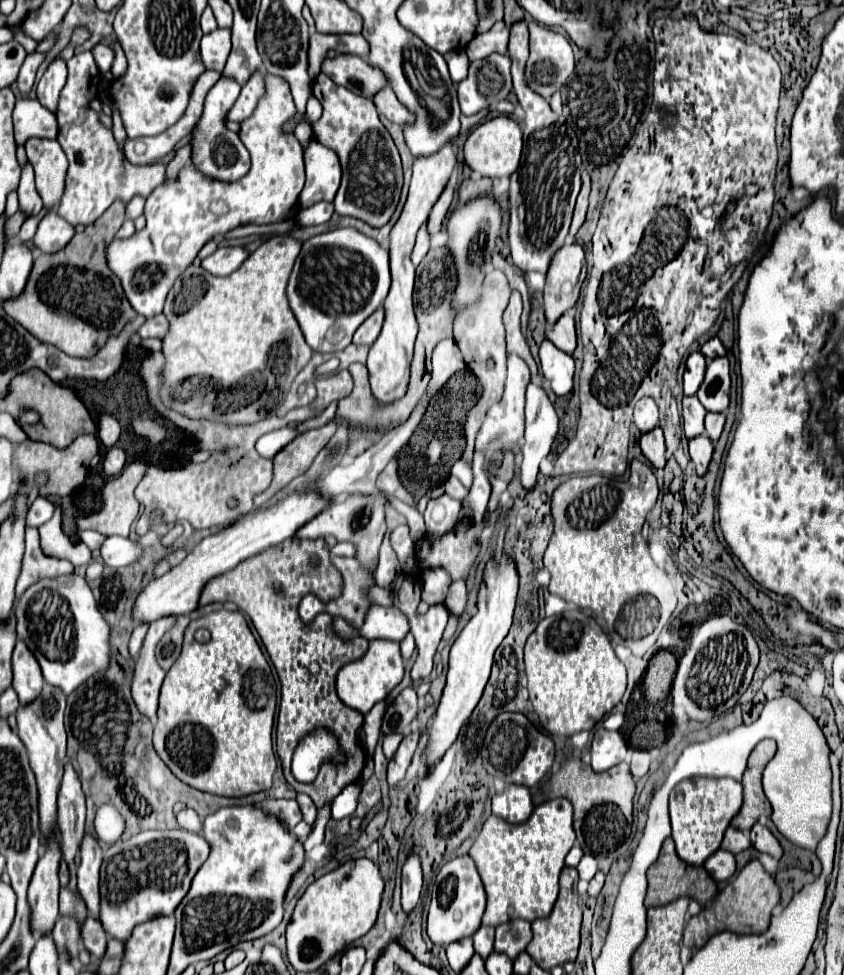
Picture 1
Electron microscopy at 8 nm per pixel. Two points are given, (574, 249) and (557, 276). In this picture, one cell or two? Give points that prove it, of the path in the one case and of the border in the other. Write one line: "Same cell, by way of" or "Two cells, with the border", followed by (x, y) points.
Same cell, by way of (567, 264)

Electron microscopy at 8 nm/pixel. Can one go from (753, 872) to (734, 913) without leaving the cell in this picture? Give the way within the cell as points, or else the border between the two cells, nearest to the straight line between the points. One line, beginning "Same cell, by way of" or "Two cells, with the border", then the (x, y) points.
Same cell, by way of (742, 891)

